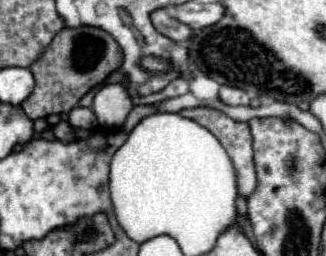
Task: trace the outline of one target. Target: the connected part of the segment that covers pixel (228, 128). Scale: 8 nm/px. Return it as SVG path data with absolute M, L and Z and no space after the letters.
M187 108L179 114L207 128L223 144L237 172L239 194L249 198L255 190L255 166L249 126L245 122L235 122L213 108Z

